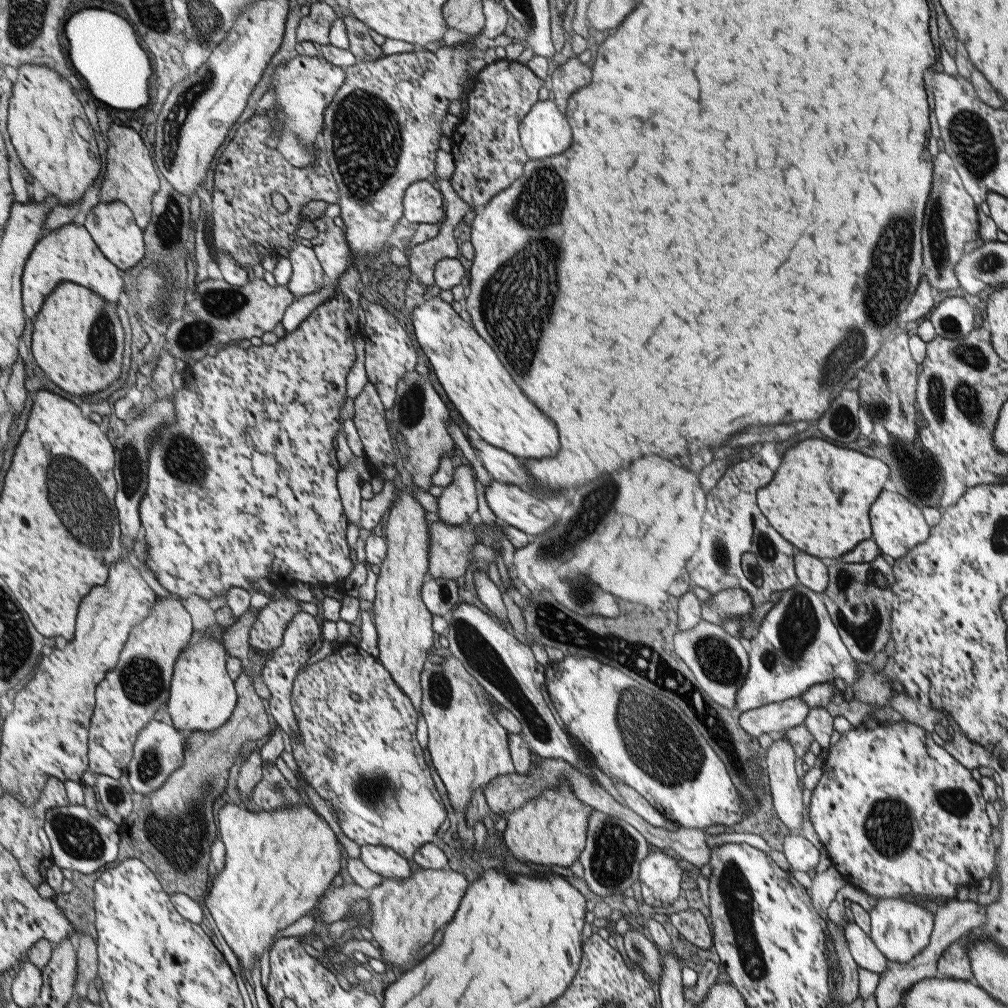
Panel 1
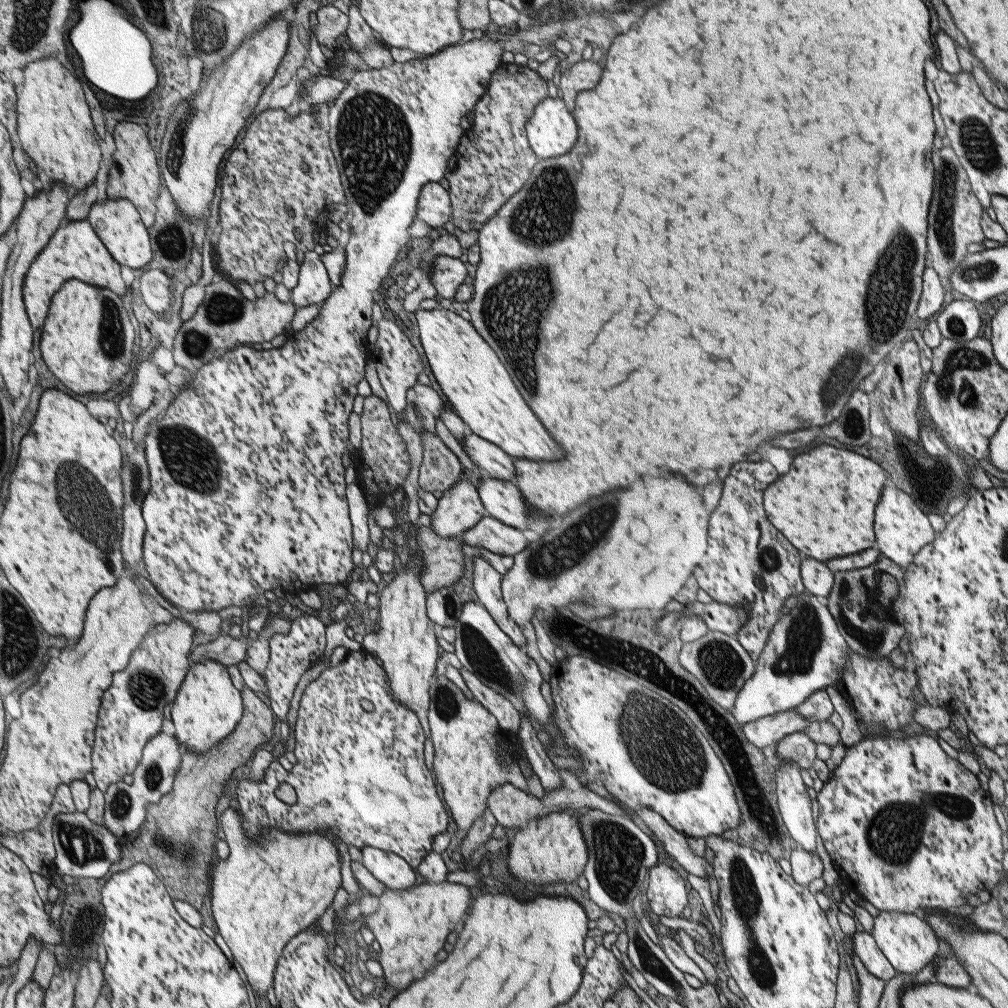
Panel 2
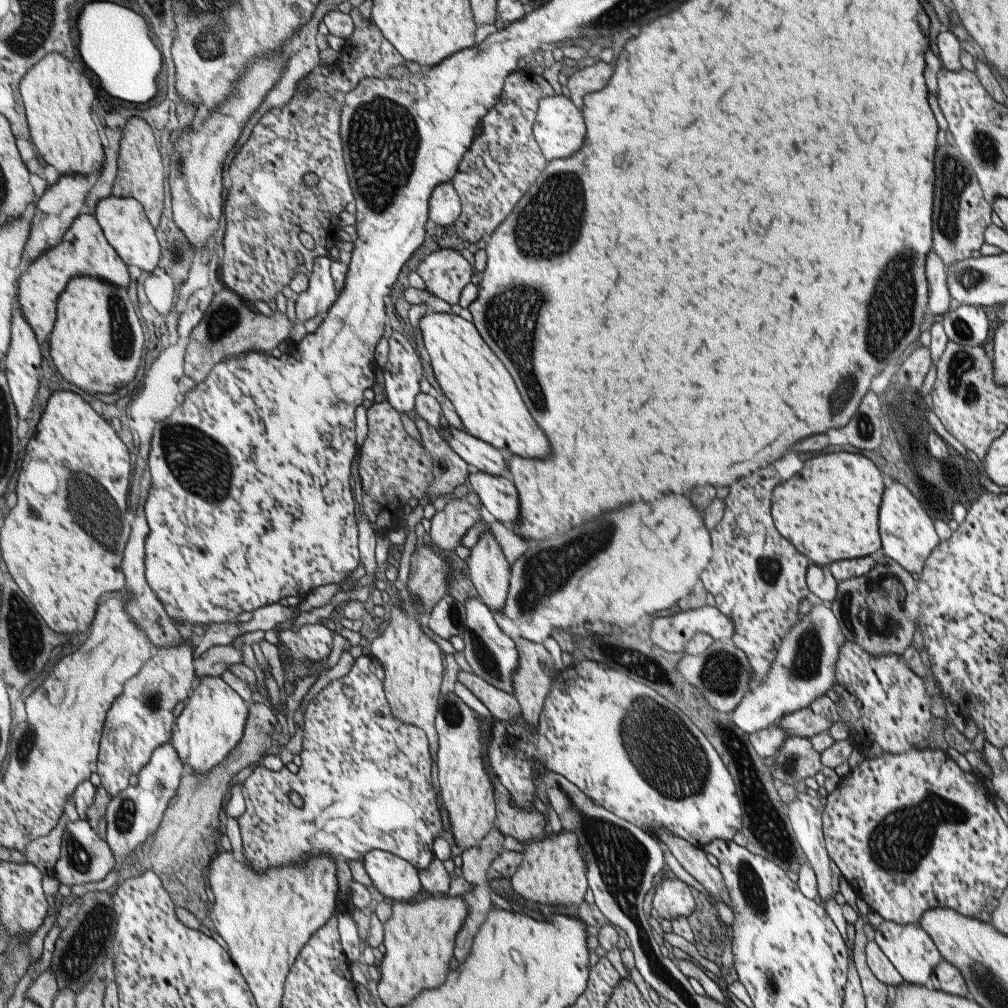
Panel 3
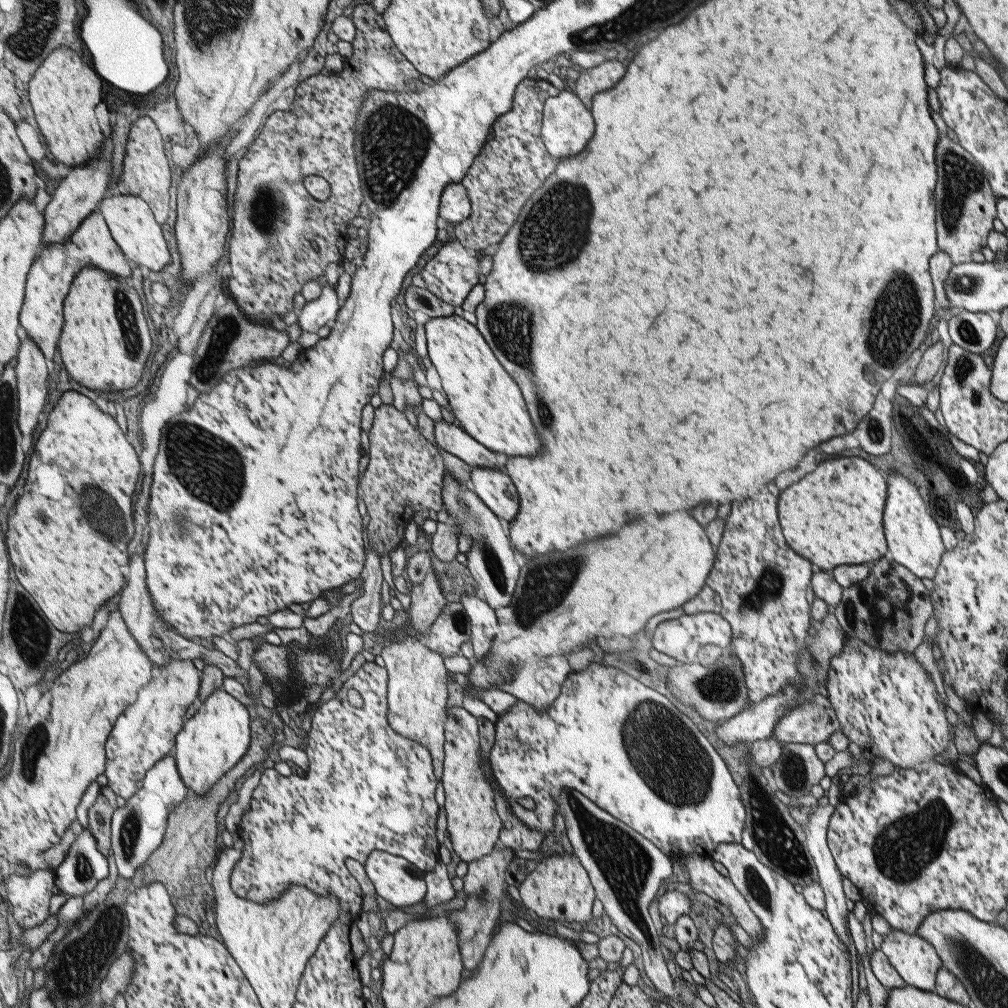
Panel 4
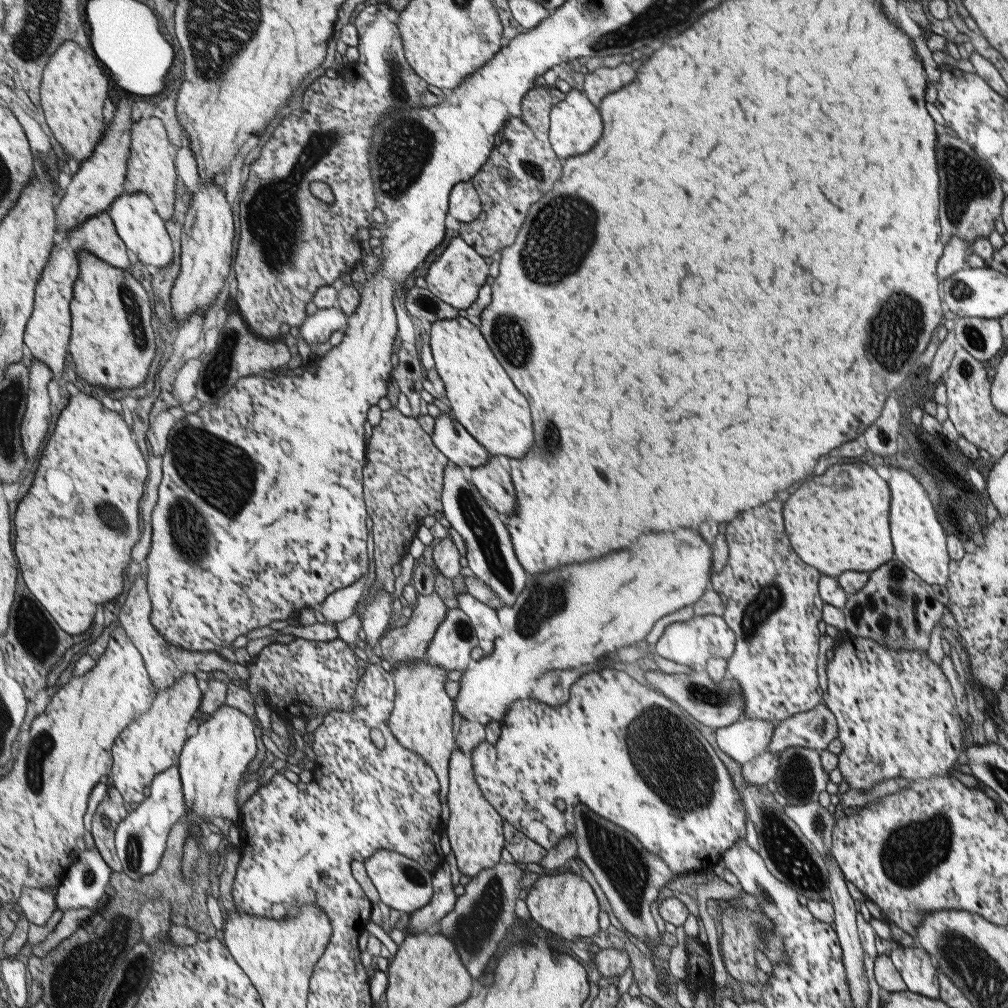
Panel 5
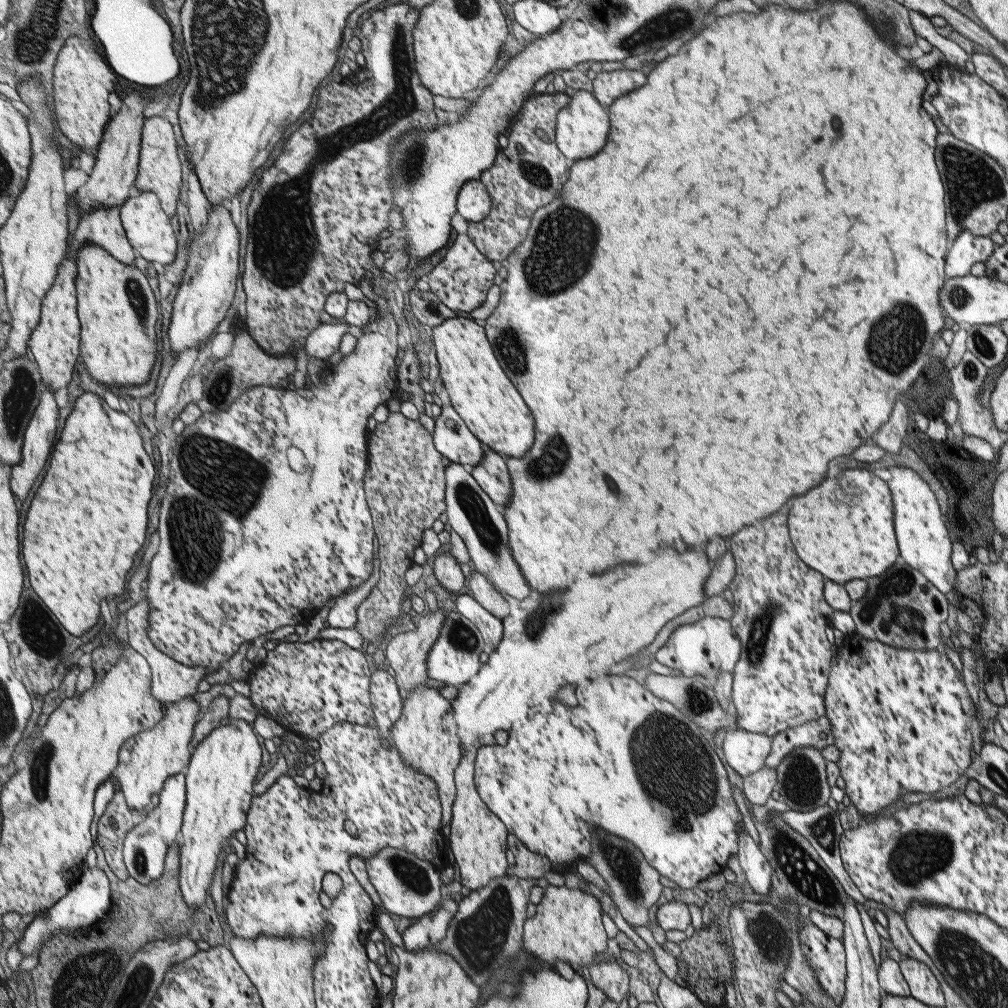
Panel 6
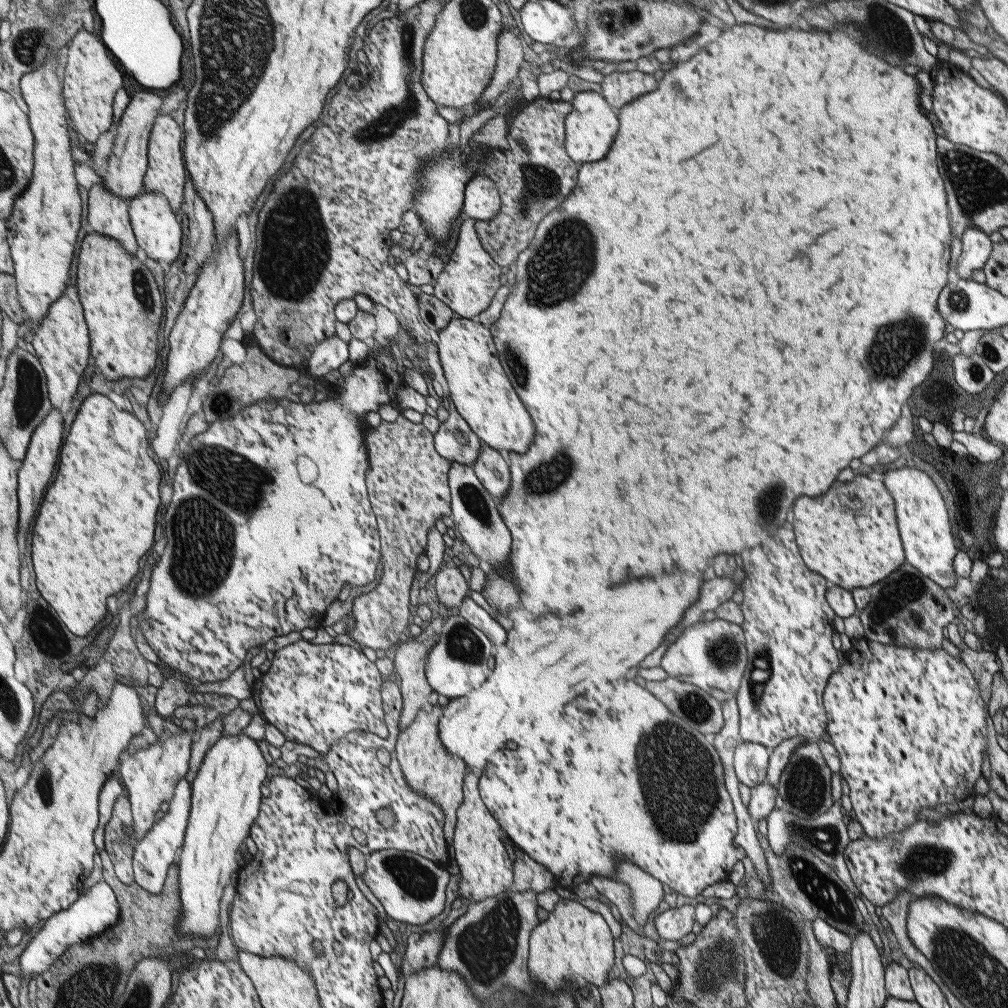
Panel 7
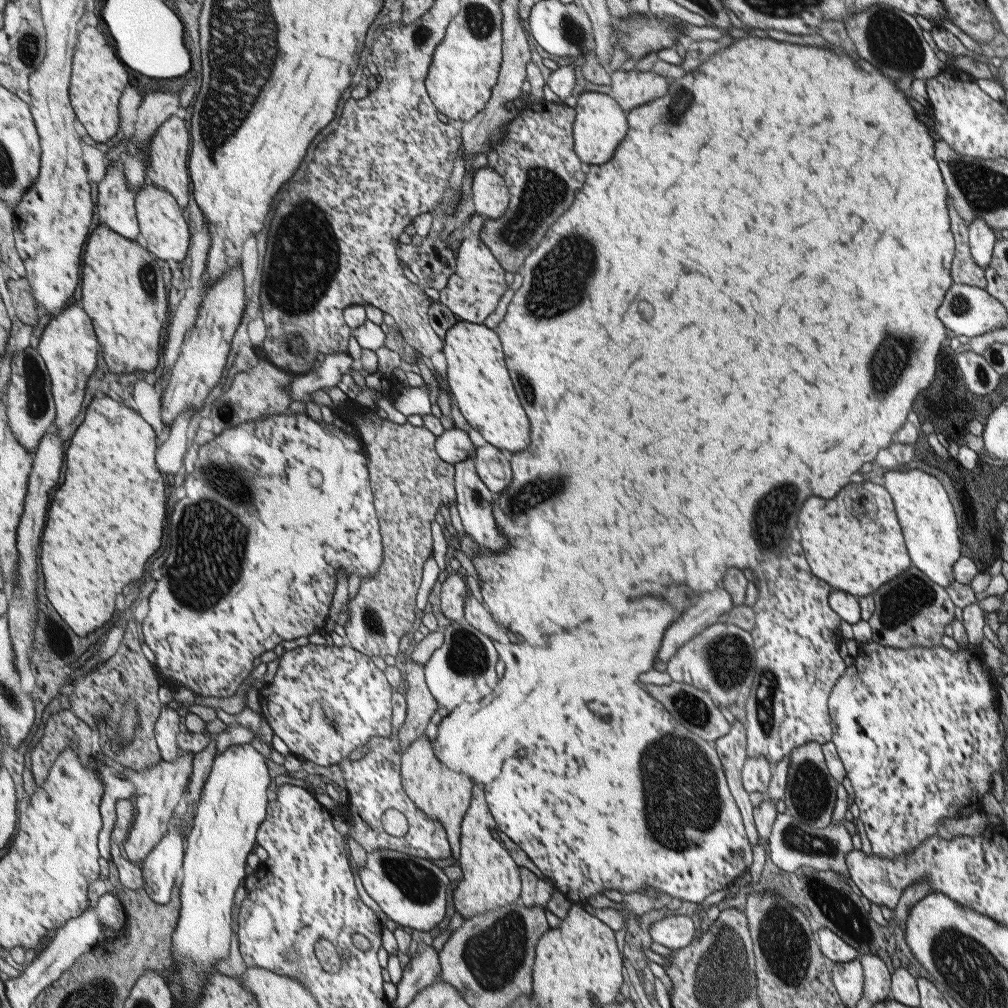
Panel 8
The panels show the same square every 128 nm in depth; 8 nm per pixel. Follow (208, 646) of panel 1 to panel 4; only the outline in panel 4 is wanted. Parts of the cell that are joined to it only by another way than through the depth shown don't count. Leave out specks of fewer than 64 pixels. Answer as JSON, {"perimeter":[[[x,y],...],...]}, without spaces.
{"perimeter":[[[218,688],[208,699],[199,707],[197,713],[188,719],[184,730],[177,737],[177,744],[173,755],[175,756],[180,775],[190,790],[197,794],[206,794],[216,786],[222,778],[232,768],[241,763],[241,759],[248,754],[252,746],[252,719],[253,711],[232,694],[223,688]]]}

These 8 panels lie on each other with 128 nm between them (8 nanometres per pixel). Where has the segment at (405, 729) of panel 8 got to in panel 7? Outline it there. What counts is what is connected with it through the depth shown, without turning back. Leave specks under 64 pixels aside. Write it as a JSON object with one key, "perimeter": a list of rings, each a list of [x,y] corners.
{"perimeter":[[[437,636],[429,637],[423,643],[414,641],[413,638],[406,639],[395,649],[392,662],[394,678],[403,696],[403,713],[400,715],[399,731],[413,722],[419,709],[428,707],[427,698],[432,690],[426,681],[424,664]]]}

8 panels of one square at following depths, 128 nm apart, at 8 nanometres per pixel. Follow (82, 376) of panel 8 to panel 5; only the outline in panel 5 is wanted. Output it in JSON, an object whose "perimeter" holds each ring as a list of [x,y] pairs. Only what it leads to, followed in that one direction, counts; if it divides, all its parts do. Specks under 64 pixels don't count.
{"perimeter":[[[103,211],[69,230],[69,234],[59,241],[57,252],[53,252],[50,262],[46,264],[44,276],[40,279],[36,291],[36,308],[28,323],[24,341],[32,356],[49,366],[59,381],[65,372],[65,362],[72,342],[72,300],[76,280],[80,275],[77,256],[87,251],[114,267],[130,270],[134,259],[129,256],[129,249],[119,236],[113,217],[108,211]]]}

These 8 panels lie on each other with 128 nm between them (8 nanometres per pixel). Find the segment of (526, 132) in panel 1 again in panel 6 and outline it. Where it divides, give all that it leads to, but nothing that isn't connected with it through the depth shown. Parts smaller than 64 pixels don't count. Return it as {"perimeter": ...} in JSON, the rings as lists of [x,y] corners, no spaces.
{"perimeter":[[[577,90],[556,115],[555,141],[559,152],[568,162],[581,160],[597,154],[605,144],[610,122],[604,106],[592,93]]]}

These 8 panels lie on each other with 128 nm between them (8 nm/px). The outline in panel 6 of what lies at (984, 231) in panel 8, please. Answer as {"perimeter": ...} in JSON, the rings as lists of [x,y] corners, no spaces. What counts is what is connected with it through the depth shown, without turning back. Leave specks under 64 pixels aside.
{"perimeter":[[[967,231],[960,232],[954,238],[946,258],[946,275],[949,278],[967,276],[971,266],[975,262],[983,262],[992,253],[993,247],[989,237],[973,236]]]}

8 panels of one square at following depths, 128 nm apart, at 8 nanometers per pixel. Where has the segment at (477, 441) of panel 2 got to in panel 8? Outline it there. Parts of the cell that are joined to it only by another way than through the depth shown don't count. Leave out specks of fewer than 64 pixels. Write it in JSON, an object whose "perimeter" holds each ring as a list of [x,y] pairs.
{"perimeter":[[[456,427],[444,430],[436,436],[435,449],[442,461],[455,466],[457,462],[473,458],[476,447],[469,441],[465,431]]]}

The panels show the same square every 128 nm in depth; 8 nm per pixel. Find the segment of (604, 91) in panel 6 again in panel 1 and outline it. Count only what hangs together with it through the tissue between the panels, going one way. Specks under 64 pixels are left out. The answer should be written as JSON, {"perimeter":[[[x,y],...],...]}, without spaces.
{"perimeter":[[[577,57],[560,60],[559,66],[551,74],[549,91],[553,94],[553,102],[562,111],[573,92],[587,86],[592,79],[592,70],[581,64]]]}

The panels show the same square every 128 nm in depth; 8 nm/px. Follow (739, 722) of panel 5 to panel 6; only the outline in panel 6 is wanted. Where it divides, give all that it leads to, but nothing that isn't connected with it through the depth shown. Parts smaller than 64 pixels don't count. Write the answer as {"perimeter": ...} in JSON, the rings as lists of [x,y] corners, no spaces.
{"perimeter":[[[740,728],[726,731],[719,754],[739,776],[744,777],[764,766],[772,737],[747,732]]]}

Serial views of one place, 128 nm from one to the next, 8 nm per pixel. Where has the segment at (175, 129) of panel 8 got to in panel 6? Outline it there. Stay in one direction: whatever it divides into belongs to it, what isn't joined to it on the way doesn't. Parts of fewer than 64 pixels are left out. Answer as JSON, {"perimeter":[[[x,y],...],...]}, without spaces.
{"perimeter":[[[157,114],[145,121],[139,174],[136,180],[135,192],[154,192],[160,196],[165,212],[171,217],[179,213],[179,194],[183,184],[183,162],[179,158],[173,123]]]}

